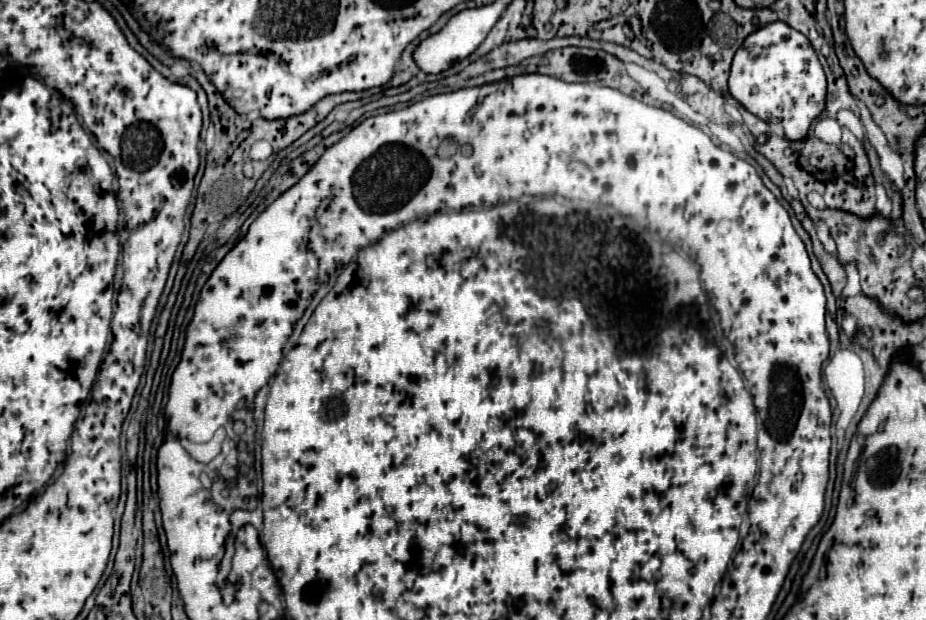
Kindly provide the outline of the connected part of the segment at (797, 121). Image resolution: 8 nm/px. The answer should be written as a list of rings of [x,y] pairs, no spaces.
[[[774,21],[750,33],[734,55],[730,95],[766,123],[780,123],[788,141],[804,141],[810,125],[826,109],[826,77],[810,41],[790,25]]]

